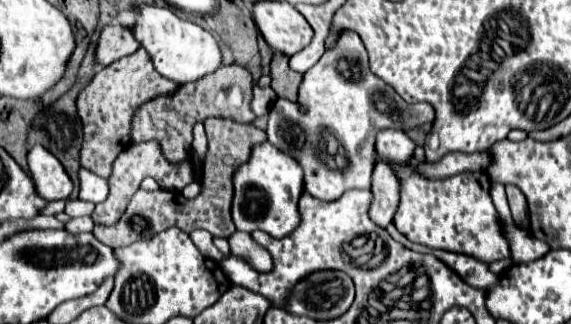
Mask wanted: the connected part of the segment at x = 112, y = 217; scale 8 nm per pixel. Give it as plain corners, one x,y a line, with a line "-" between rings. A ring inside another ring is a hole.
147,140
147,142
139,142
139,144
131,144
127,146
113,162
113,172
109,176
109,196
107,200
103,200
101,204
95,206
95,212
91,214
93,222
95,224
103,224
103,226
111,226
115,224
121,214
125,212
127,208
127,202
131,200
131,196
135,194
135,190
139,188
141,180
145,176
151,176
163,190
183,190
187,184
191,184
195,180
193,176
193,166
189,160
183,160
183,164
171,164
161,148
159,148
159,142
157,140

